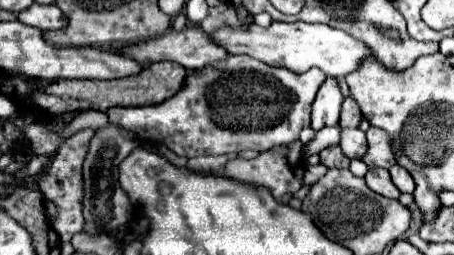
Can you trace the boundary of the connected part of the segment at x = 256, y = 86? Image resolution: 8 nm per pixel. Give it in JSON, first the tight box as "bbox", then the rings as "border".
{"bbox":[108,56,326,156],"border":[[[230,56],[224,62],[206,66],[196,72],[188,72],[186,86],[180,94],[156,106],[140,108],[112,108],[108,118],[112,124],[118,124],[132,132],[138,140],[152,140],[166,144],[176,156],[202,156],[202,154],[240,154],[242,150],[272,150],[276,146],[288,146],[298,140],[300,130],[310,126],[310,108],[316,98],[320,84],[326,80],[326,74],[318,68],[312,68],[304,74],[294,74],[286,68],[274,68],[260,60],[248,56]]]}

